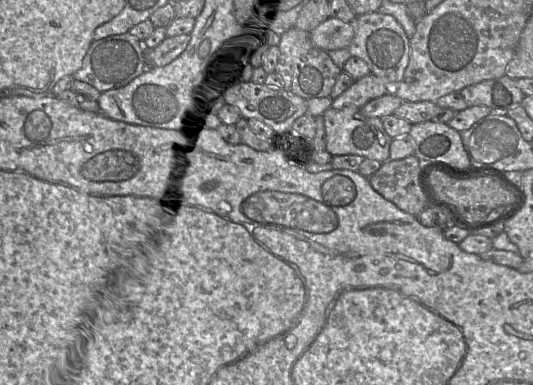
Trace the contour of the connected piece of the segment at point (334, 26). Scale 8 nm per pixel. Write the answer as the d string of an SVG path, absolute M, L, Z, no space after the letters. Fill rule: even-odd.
M327 18L310 33L313 45L326 52L348 48L354 37L354 25L337 18Z

